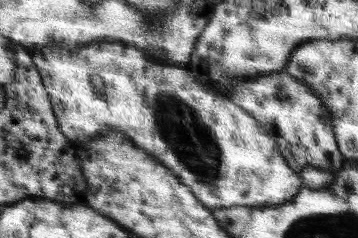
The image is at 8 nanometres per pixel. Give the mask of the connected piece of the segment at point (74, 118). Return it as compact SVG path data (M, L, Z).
M109 41L92 43L91 46L82 47L78 50L70 50L62 47L36 47L30 49L30 54L34 59L35 65L38 67L39 74L43 78L44 87L50 95L51 105L54 107L54 113L58 122L59 130L70 140L75 148L84 147L84 143L90 143L93 138L96 138L101 132L114 130L128 135L132 138L140 148L148 154L155 156L156 160L163 163L164 166L170 169L184 182L187 183L191 190L195 193L195 197L199 199L204 206L207 206L214 213L218 209L226 209L237 206L255 207L255 206L276 206L290 202L303 187L302 175L291 166L288 166L287 159L282 156L279 151L278 144L262 127L256 118L243 107L233 103L230 98L220 95L213 88L205 86L192 75L192 72L186 70L185 65L170 65L156 63L152 59L146 57L146 54L134 44L123 41Z

